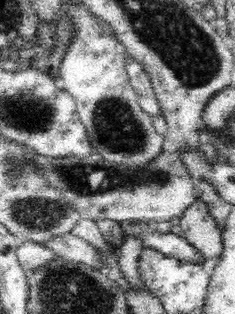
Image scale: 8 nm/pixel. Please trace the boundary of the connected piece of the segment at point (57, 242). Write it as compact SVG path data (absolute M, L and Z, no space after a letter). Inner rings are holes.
M71 233L61 234L57 238L47 240L43 245L49 247L56 256L70 262L81 262L91 268L99 270L99 249L89 244L86 240Z

